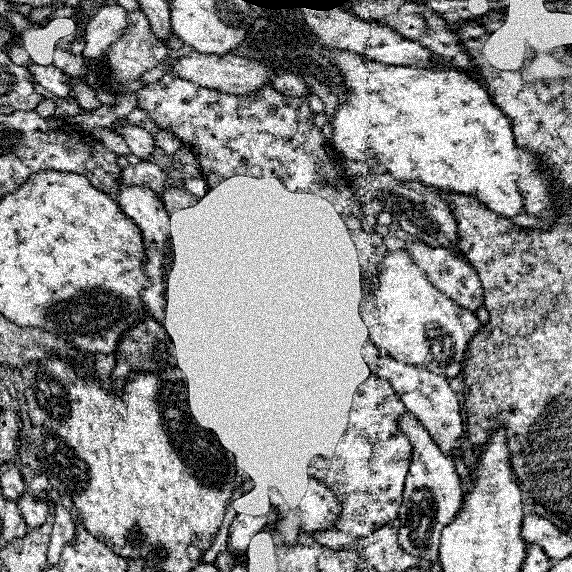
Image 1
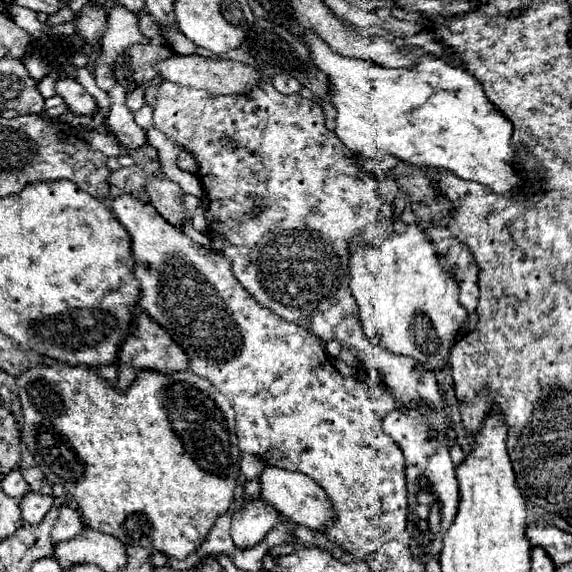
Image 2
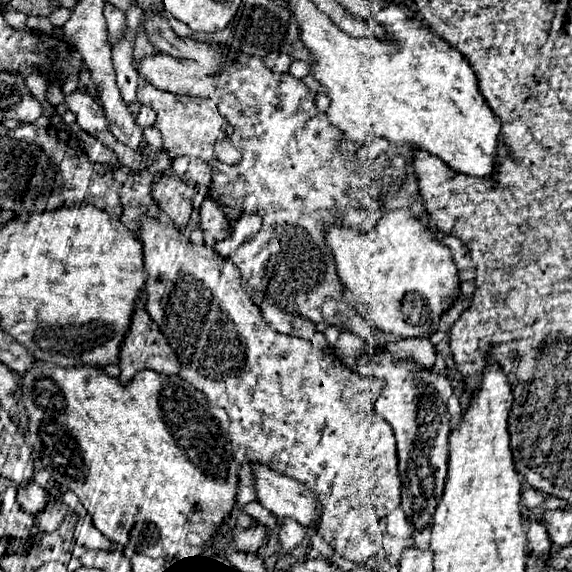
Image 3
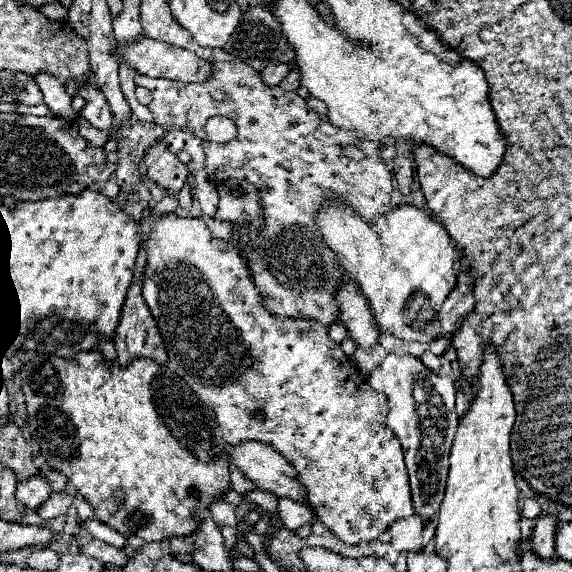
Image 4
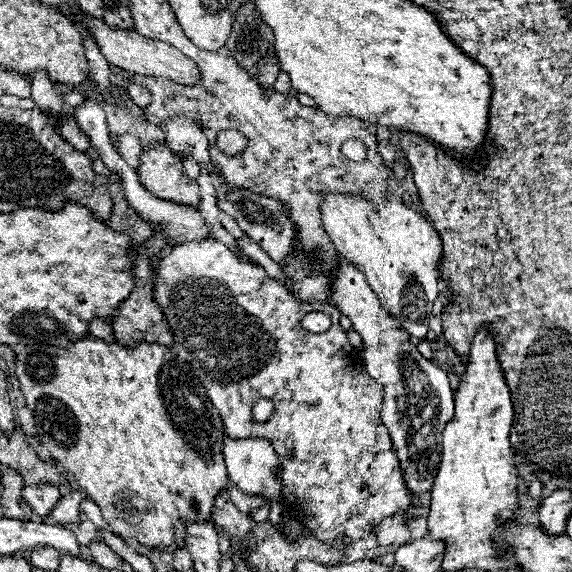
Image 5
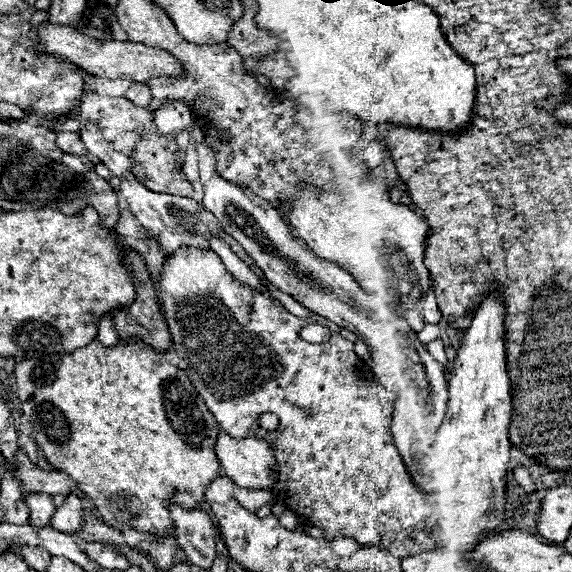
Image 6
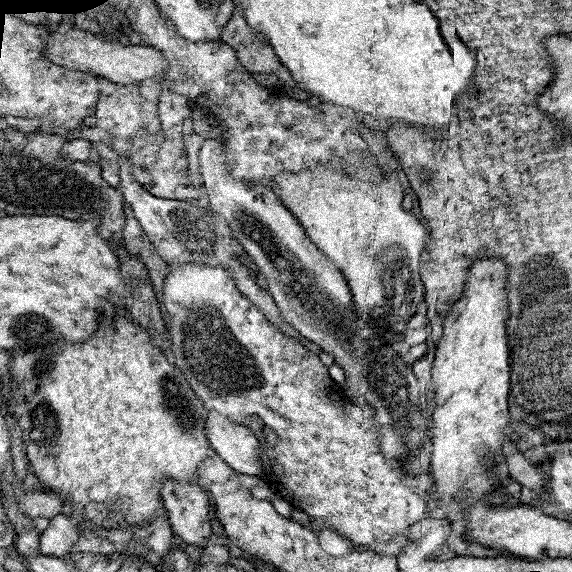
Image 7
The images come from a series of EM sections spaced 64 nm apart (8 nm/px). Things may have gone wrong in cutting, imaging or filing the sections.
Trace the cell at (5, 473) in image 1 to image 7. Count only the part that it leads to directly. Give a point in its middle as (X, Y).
(28, 539)

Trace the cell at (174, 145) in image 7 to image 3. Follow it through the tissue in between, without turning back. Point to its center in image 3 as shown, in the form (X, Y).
(171, 194)

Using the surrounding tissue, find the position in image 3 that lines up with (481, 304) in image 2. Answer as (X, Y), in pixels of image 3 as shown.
(482, 288)

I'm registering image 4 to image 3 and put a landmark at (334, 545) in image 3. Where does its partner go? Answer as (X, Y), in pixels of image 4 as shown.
(336, 530)

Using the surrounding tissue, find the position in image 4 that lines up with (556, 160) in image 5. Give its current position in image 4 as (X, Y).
(566, 151)

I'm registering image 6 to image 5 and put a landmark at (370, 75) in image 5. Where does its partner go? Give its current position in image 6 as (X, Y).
(380, 82)

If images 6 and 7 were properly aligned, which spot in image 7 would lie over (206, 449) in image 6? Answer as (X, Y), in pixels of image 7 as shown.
(201, 439)

